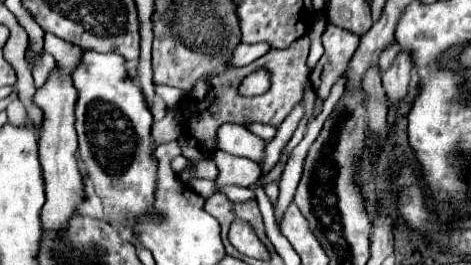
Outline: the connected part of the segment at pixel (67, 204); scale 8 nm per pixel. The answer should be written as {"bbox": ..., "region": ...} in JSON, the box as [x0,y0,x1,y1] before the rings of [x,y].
{"bbox":[34,31,84,229],"region":[[[50,31],[44,33],[44,51],[54,55],[58,61],[58,71],[50,75],[44,87],[40,87],[34,95],[34,103],[44,111],[44,125],[40,133],[40,163],[42,163],[42,175],[46,185],[46,203],[42,207],[42,225],[48,229],[64,227],[72,213],[76,213],[76,203],[84,199],[84,185],[82,185],[82,173],[78,167],[76,151],[76,129],[74,129],[74,103],[76,103],[76,89],[70,79],[70,71],[80,63],[82,49],[66,43],[64,39],[58,39]]]}

